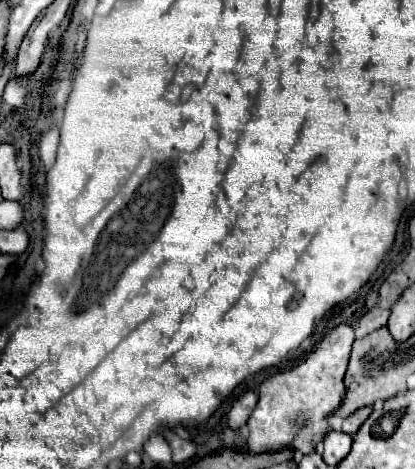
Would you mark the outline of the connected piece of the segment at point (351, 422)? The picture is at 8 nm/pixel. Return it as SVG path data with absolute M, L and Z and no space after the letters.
M361 407L359 411L355 411L355 415L349 415L343 419L343 431L349 435L355 435L355 431L363 425L363 421L371 415L371 407Z

